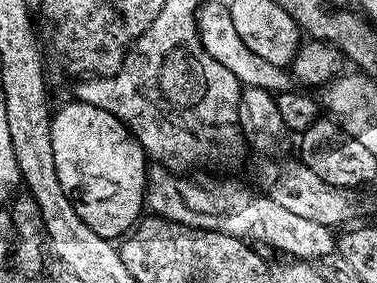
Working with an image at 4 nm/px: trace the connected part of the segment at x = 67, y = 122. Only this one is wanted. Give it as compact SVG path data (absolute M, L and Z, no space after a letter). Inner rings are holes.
M72 99L69 105L55 110L52 124L58 179L80 218L103 237L116 239L127 234L145 208L144 149L110 111L79 99Z

